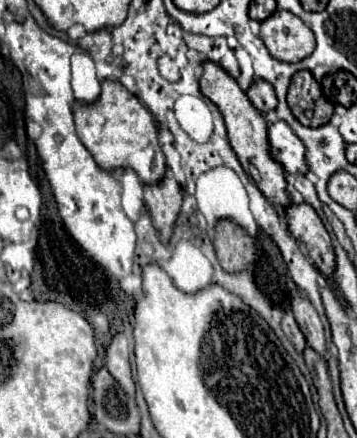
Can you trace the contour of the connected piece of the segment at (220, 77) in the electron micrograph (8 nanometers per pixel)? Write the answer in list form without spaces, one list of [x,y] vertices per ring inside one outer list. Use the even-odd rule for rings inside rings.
[[[205,61],[203,63],[203,75],[199,77],[199,85],[201,85],[201,93],[209,101],[213,101],[217,105],[217,109],[221,111],[221,115],[225,119],[225,125],[227,125],[231,147],[237,153],[237,159],[241,161],[245,173],[255,181],[255,185],[263,191],[263,195],[273,203],[277,213],[281,213],[281,209],[285,205],[289,205],[291,195],[287,191],[287,181],[285,181],[283,167],[277,161],[273,161],[271,155],[269,155],[265,117],[255,109],[255,105],[249,101],[247,93],[237,85],[237,81],[215,61]]]

